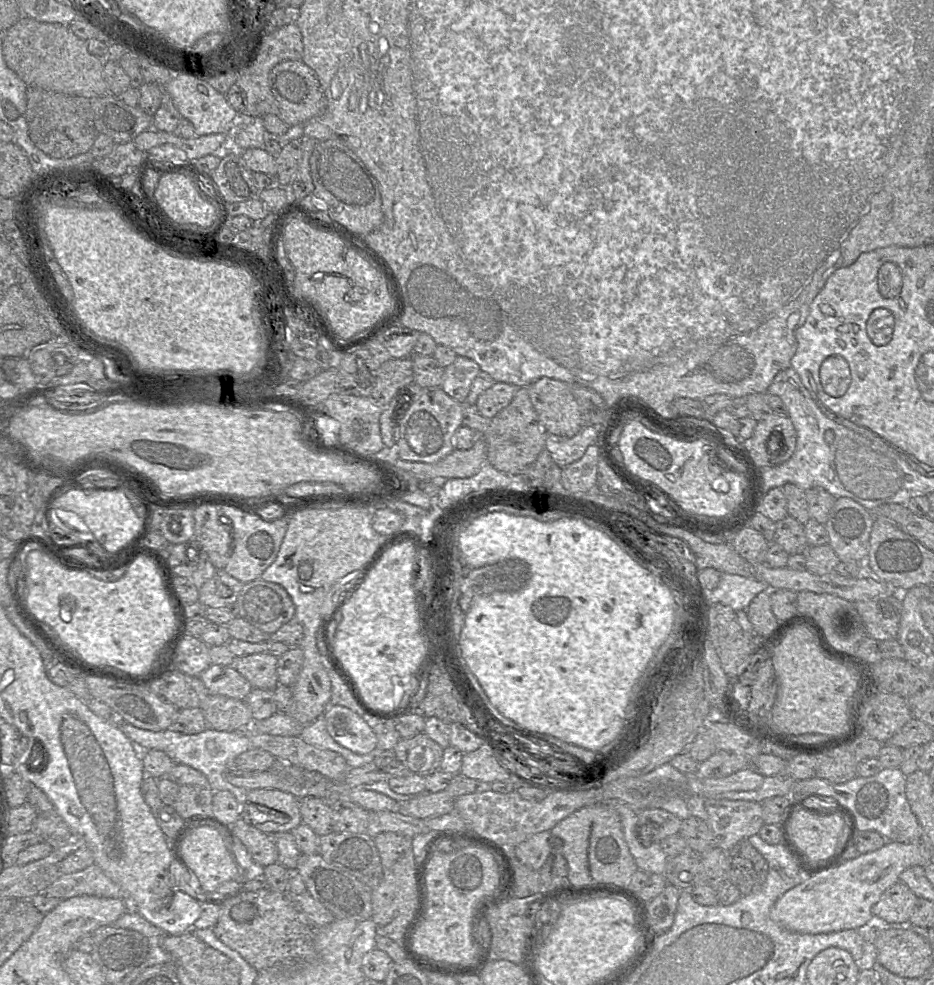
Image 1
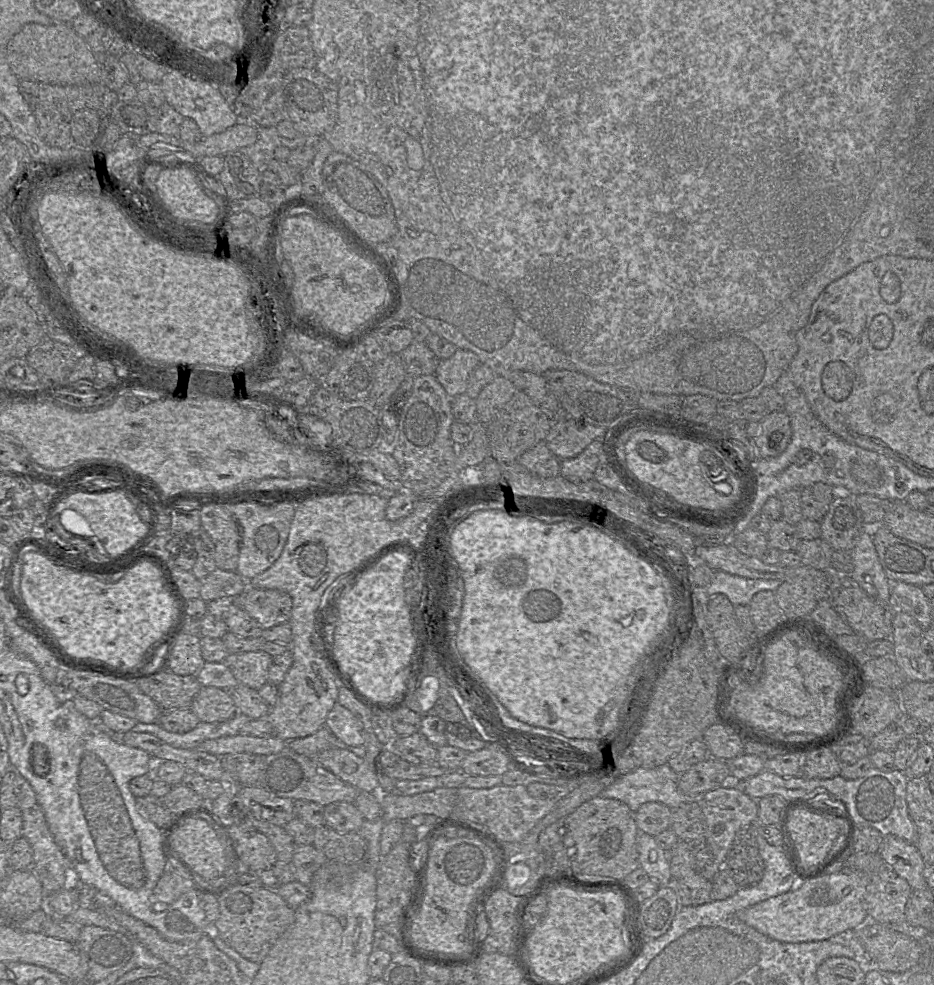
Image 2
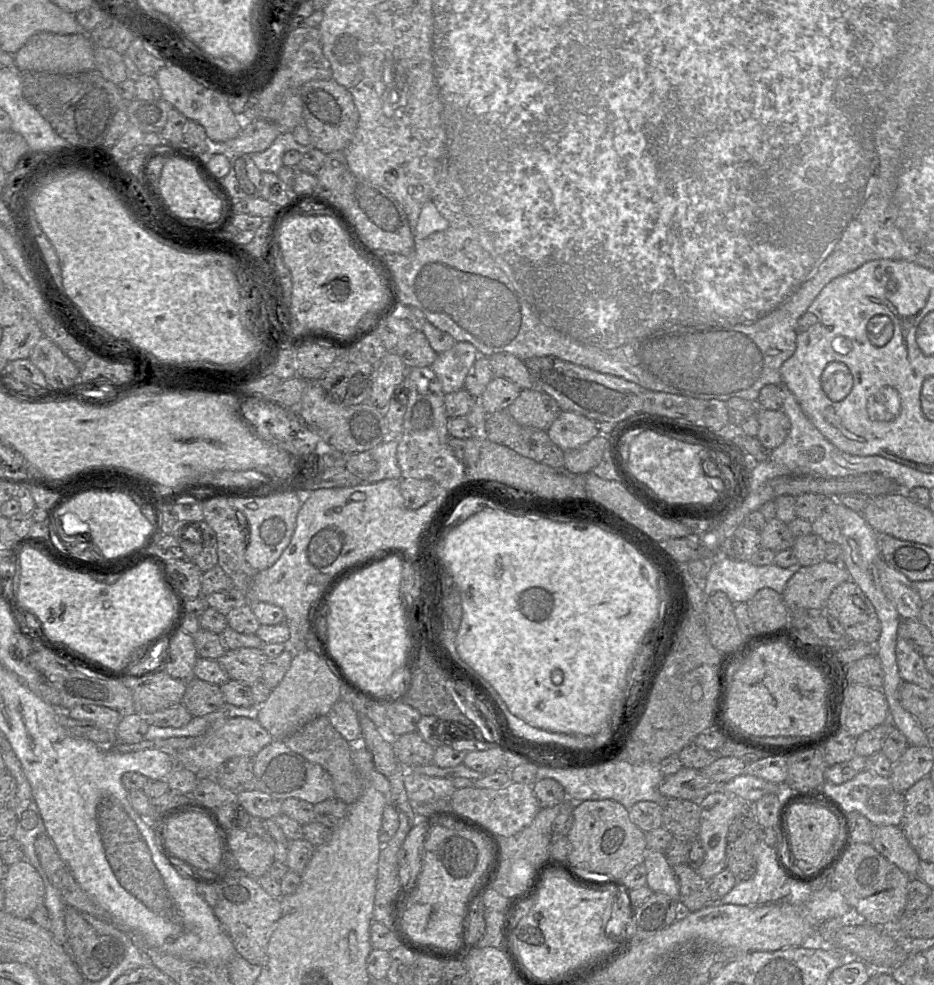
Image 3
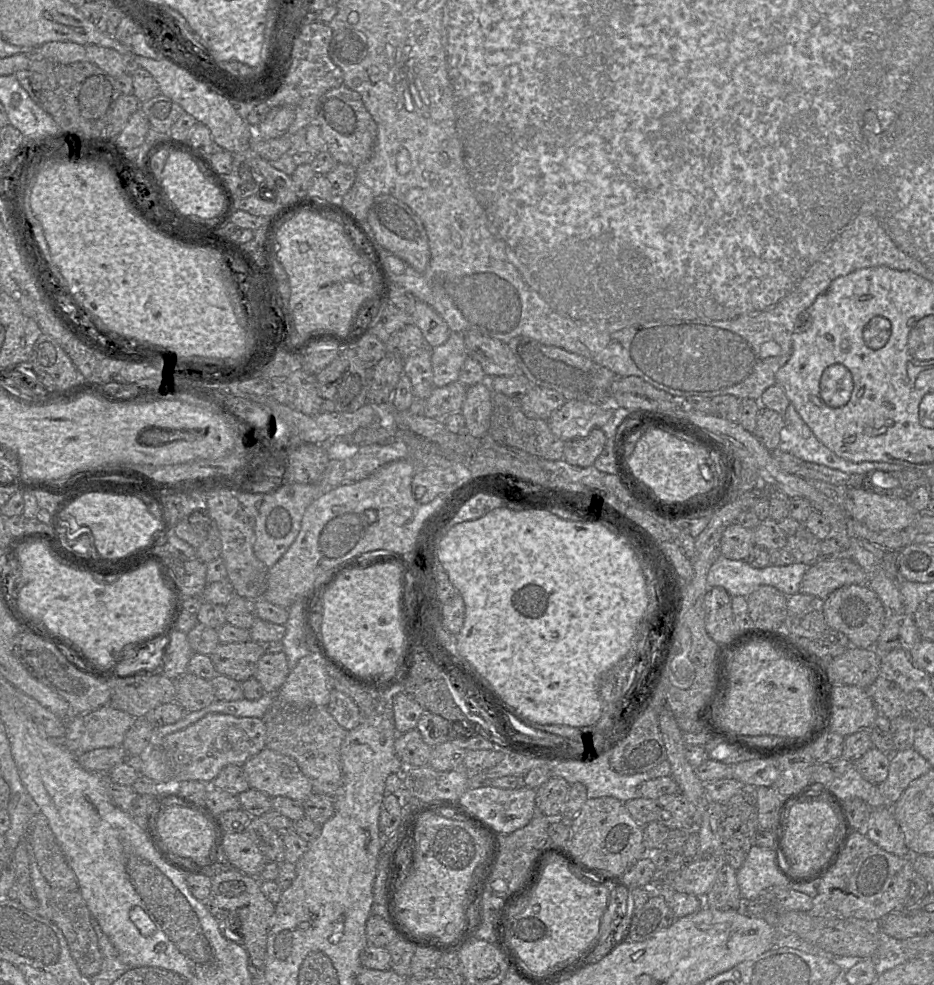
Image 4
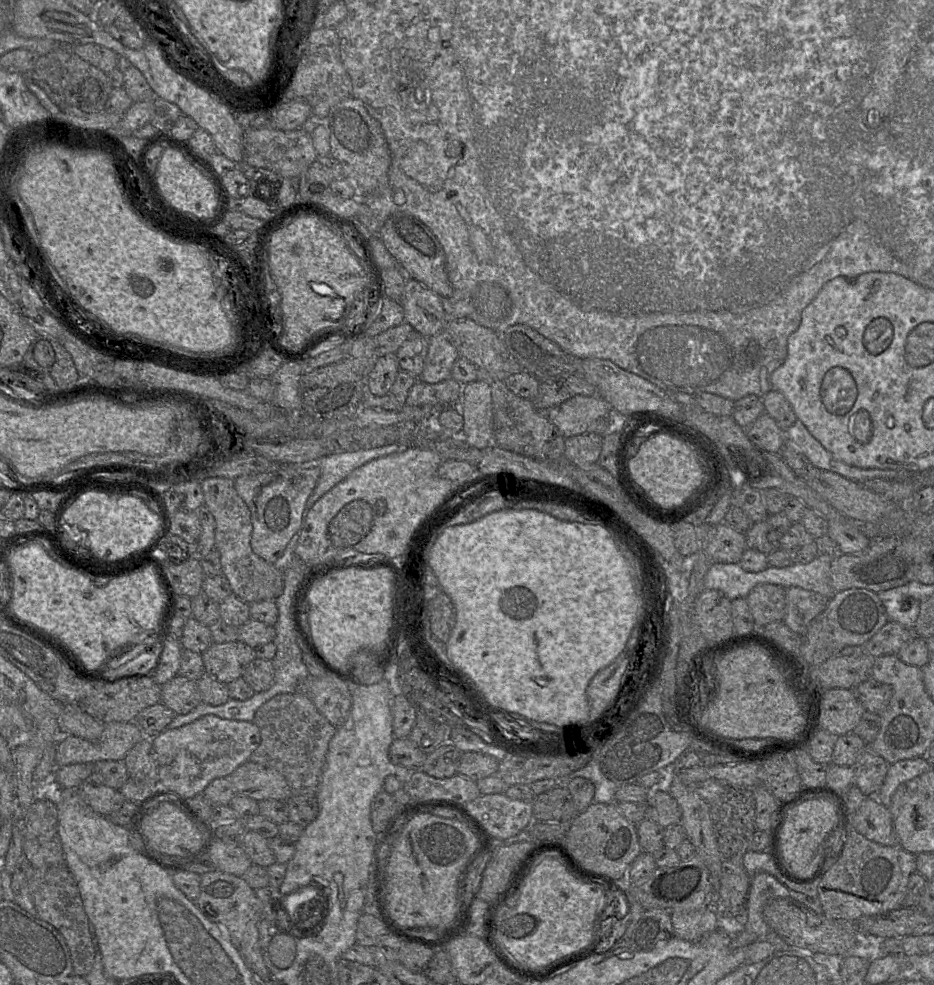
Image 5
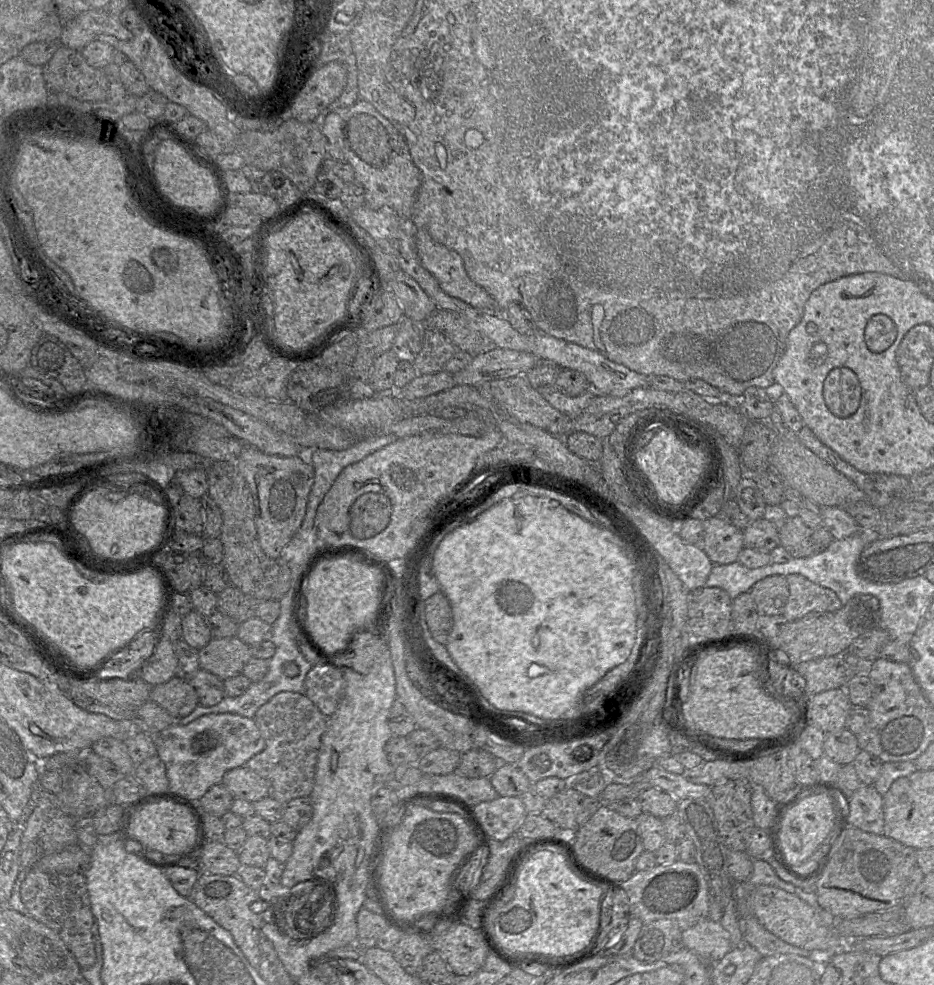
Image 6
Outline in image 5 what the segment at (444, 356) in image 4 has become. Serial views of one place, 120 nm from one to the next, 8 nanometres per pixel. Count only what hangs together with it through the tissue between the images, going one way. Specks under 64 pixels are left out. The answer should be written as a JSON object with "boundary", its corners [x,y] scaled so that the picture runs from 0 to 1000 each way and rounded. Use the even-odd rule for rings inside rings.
{"boundary":[[[474,337],[460,342],[454,374],[446,386],[464,390],[482,384],[484,372],[490,362],[488,353]]]}

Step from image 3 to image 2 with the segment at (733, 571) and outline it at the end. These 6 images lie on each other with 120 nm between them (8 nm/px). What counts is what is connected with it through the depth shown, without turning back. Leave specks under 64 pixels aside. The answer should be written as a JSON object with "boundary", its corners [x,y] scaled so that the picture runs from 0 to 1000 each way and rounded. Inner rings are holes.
{"boundary":[[[766,579],[755,601],[758,606],[768,602],[775,603],[786,615],[801,614],[810,601],[831,600],[836,592],[829,588],[804,588]]]}

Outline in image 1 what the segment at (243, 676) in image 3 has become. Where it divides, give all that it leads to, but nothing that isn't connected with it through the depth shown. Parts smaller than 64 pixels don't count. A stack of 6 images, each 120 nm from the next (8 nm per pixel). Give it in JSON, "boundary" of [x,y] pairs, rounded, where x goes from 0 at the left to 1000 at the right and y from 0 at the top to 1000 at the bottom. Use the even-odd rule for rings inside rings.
{"boundary":[[[289,663],[252,667],[249,677],[261,686],[271,698],[292,701],[298,694],[298,667]]]}

